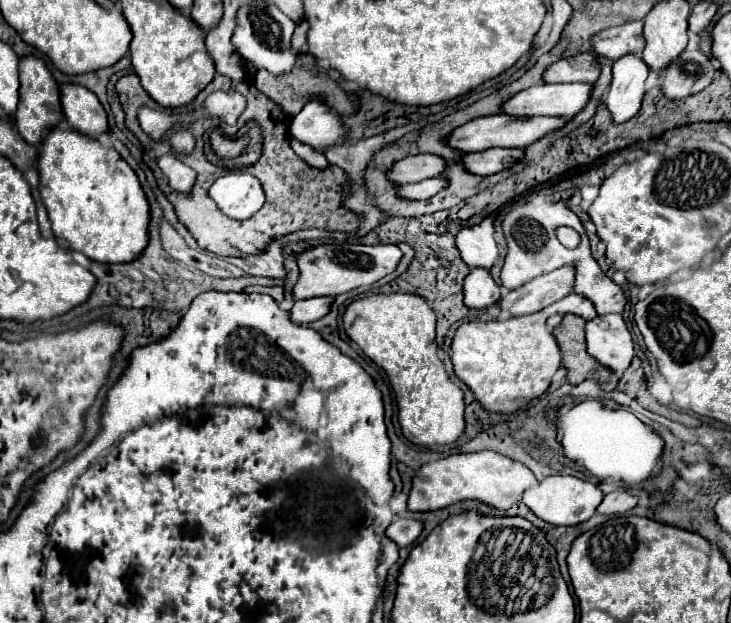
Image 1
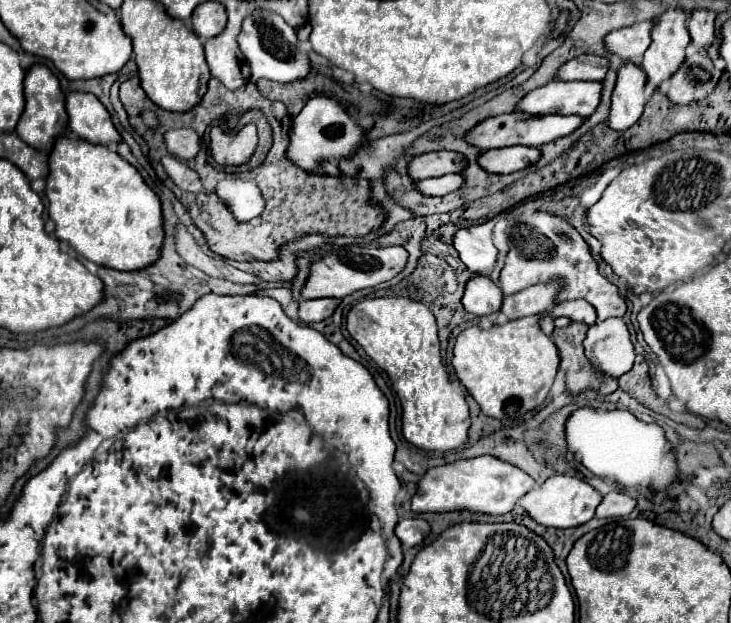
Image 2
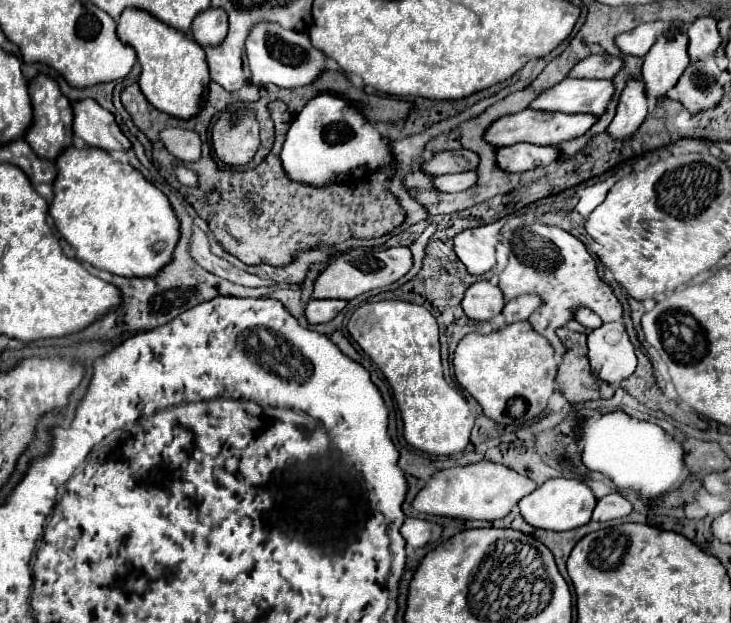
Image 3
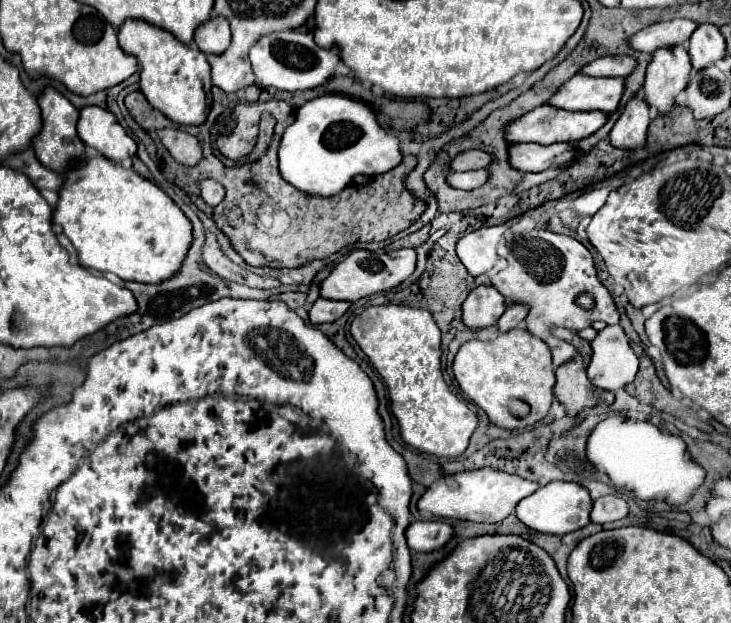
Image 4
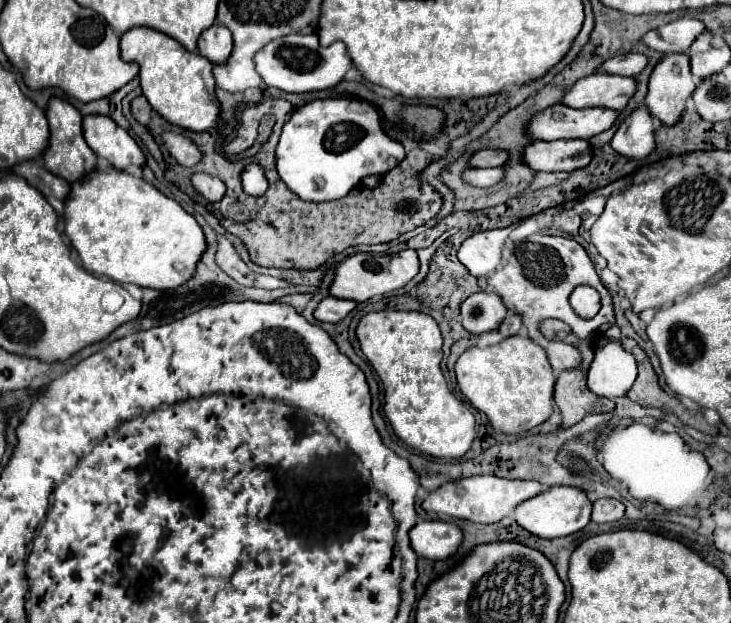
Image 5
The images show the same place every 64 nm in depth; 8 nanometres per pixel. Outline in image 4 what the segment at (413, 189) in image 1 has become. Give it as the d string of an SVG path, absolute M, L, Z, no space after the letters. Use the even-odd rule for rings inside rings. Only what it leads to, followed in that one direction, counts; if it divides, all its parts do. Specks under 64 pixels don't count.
M470 170L470 172L454 172L446 176L446 182L456 190L474 190L486 184L486 170Z

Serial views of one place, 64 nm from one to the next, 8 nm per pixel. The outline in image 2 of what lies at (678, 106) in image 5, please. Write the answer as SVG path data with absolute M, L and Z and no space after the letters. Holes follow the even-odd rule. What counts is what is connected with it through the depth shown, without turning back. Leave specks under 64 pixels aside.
M670 8L654 18L652 46L644 52L642 68L656 88L662 80L668 80L684 60L684 50L690 42L686 20L688 14L682 8Z

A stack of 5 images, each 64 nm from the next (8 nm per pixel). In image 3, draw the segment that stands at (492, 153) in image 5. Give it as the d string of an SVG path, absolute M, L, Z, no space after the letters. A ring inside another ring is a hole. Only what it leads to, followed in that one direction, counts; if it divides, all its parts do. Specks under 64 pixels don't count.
M468 150L438 152L428 162L424 162L420 166L420 170L424 174L430 174L430 176L442 176L442 174L450 174L450 172L466 172L466 170L476 168L476 164L478 164L476 158L478 156L468 152Z

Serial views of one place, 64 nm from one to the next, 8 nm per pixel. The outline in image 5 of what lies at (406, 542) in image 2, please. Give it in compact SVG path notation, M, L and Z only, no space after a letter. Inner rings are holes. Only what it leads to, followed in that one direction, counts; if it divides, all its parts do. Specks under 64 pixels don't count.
M440 520L418 522L410 532L410 546L418 556L440 560L448 558L458 550L462 542L462 532L458 526Z

